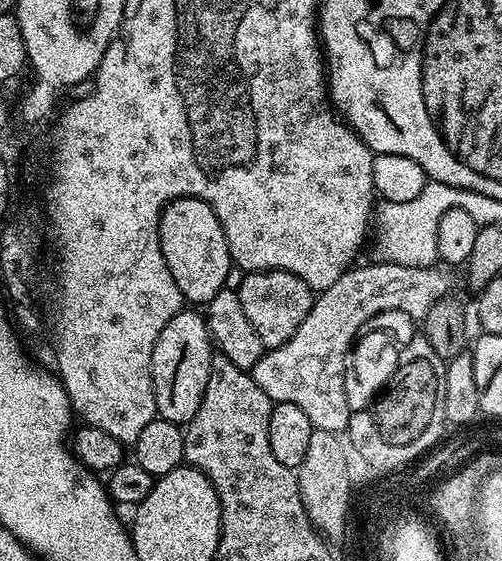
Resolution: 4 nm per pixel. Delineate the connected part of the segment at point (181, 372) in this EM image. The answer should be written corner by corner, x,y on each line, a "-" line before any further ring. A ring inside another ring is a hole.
198,310
190,311
194,312
177,312
168,322
168,326
160,330
156,346
152,346
150,373
158,416
179,426
189,424
196,410
200,410
200,402
204,402
204,390
208,386
215,353
205,315

